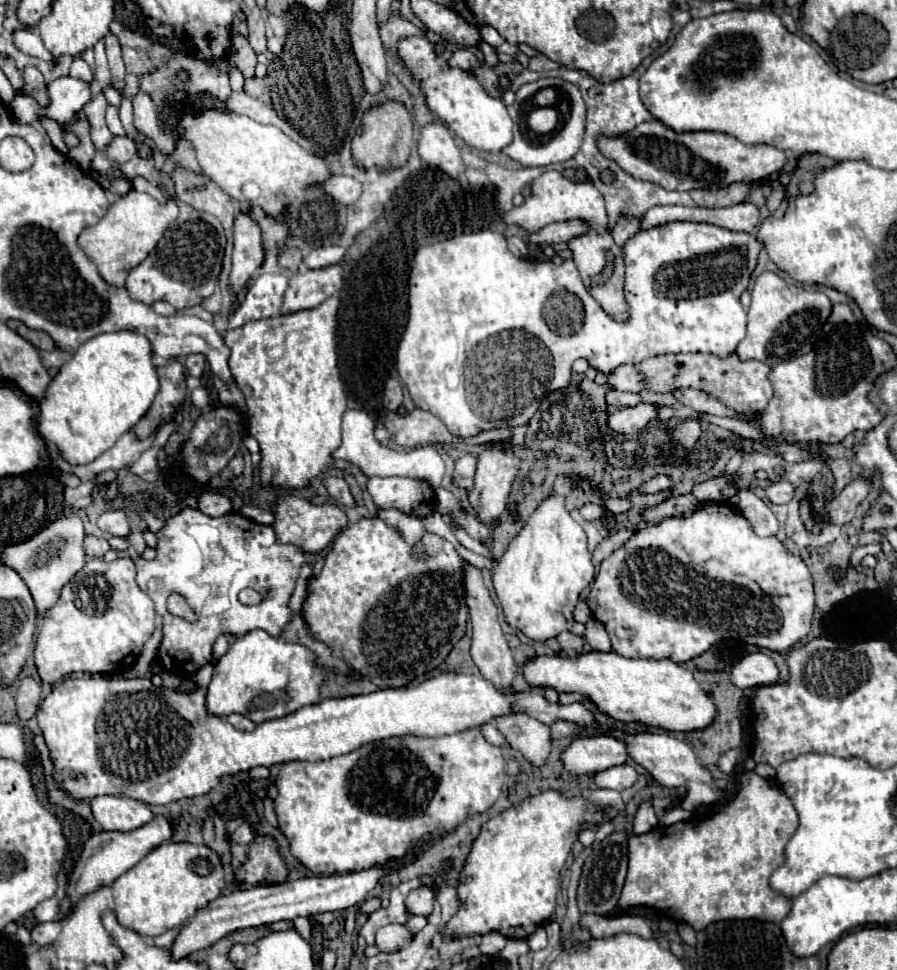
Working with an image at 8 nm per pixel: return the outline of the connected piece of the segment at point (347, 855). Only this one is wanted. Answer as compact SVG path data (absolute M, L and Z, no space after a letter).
M466 730L466 732L456 732L456 734L446 734L446 736L436 736L436 738L420 738L420 736L394 736L394 738L384 738L372 744L364 744L348 754L334 756L332 760L318 760L318 762L302 762L302 760L292 760L286 762L278 776L276 776L276 788L278 796L274 798L274 810L278 816L278 826L284 832L284 836L290 842L292 854L314 874L346 874L346 872L360 872L368 870L372 866L384 866L390 860L406 860L412 844L422 840L424 836L432 836L432 844L440 842L448 832L458 828L468 816L472 814L482 814L486 812L500 796L502 792L502 782L504 782L504 766L506 760L502 756L502 750L490 742L478 732L478 730Z

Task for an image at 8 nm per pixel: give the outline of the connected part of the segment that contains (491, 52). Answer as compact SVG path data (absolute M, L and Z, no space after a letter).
M480 42L480 50L482 50L482 54L484 54L484 66L488 66L488 68L494 68L496 64L498 64L498 56L496 56L496 50L490 46L490 44L486 44L486 42Z

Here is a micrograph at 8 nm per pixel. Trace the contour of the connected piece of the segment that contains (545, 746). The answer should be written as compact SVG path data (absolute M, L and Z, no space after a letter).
M522 712L496 716L494 724L510 746L520 750L526 760L532 764L544 764L550 754L550 728L546 724Z

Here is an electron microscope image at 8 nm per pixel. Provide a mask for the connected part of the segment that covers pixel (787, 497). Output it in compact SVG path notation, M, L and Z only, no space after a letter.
M772 482L766 488L766 496L774 502L774 504L782 504L782 502L790 502L794 498L794 486L790 482Z

